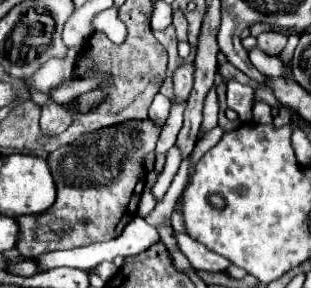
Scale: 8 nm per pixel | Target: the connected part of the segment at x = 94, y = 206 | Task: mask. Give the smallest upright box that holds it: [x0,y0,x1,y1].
[17,120,161,258]

